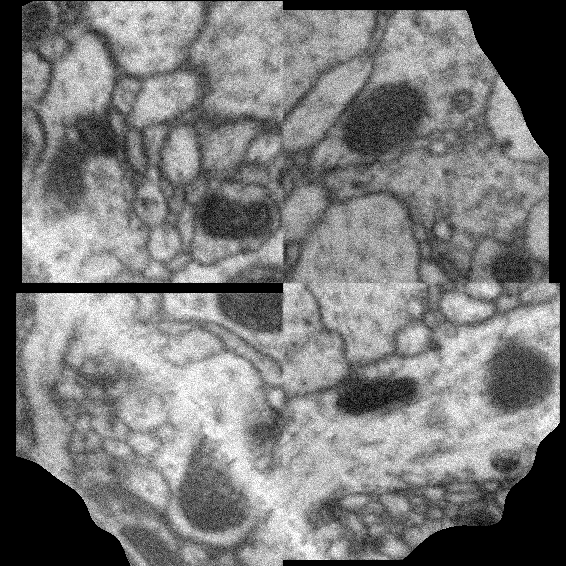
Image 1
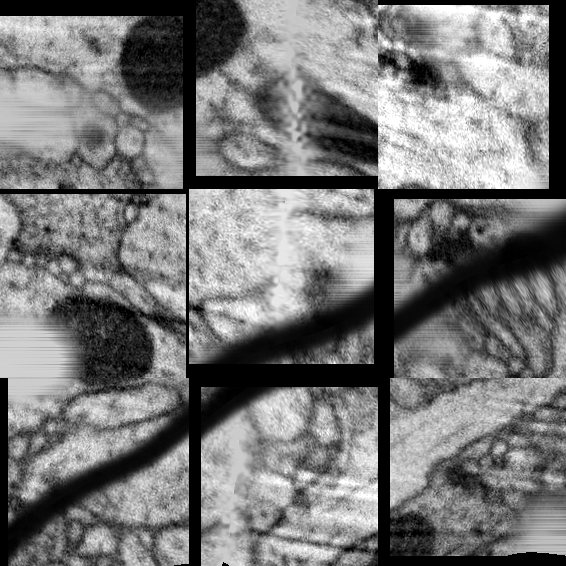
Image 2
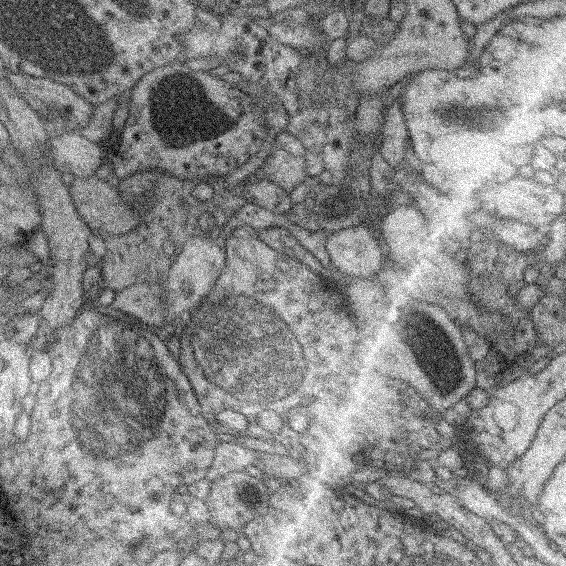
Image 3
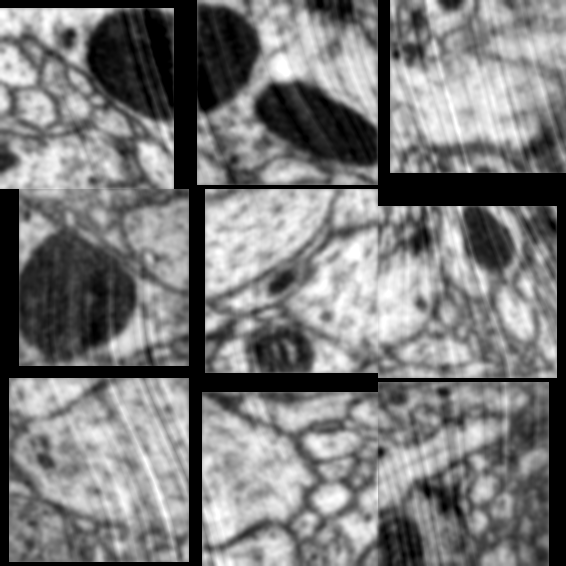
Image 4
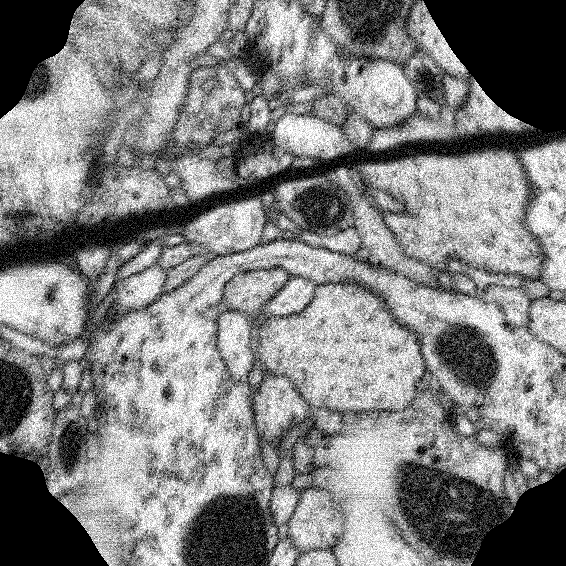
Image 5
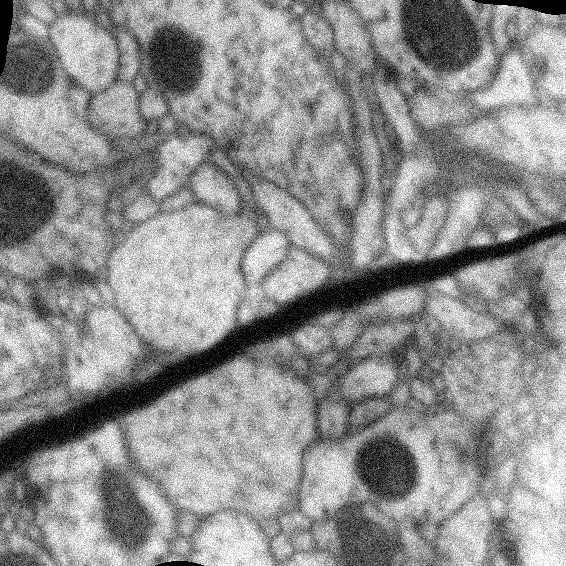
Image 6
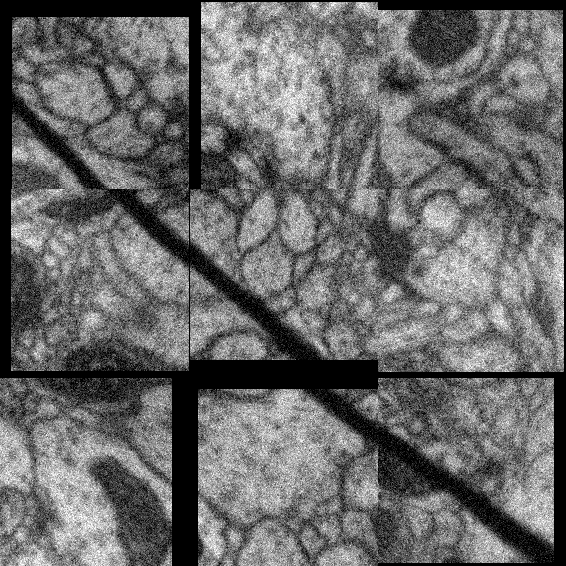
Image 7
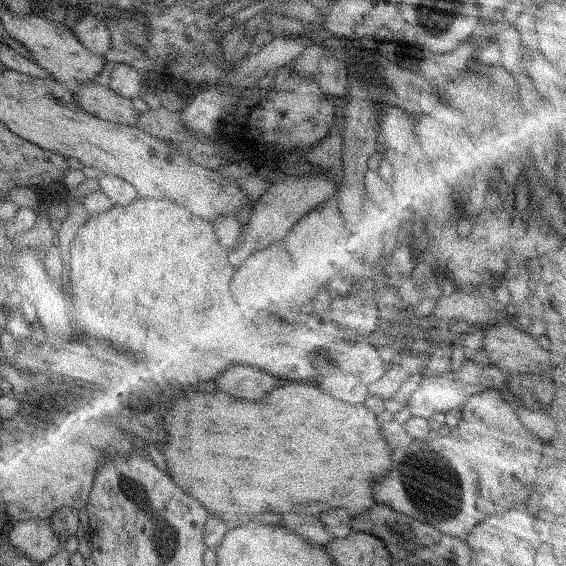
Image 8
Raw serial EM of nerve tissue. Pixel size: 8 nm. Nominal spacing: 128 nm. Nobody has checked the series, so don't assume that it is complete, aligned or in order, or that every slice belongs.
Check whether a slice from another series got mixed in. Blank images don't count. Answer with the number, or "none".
3

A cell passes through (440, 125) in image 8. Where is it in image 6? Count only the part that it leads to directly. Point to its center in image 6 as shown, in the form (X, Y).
(405, 190)

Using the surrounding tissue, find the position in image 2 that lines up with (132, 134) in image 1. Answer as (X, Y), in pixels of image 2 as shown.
(286, 485)

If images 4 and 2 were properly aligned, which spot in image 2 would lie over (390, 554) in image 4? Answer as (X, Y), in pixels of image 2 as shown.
(397, 543)

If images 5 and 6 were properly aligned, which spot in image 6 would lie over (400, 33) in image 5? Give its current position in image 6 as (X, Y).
(335, 550)

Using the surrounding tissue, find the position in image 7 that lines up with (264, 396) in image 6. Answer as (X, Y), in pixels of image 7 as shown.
(304, 419)

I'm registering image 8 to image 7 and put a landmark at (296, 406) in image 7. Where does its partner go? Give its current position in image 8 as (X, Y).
(284, 414)

